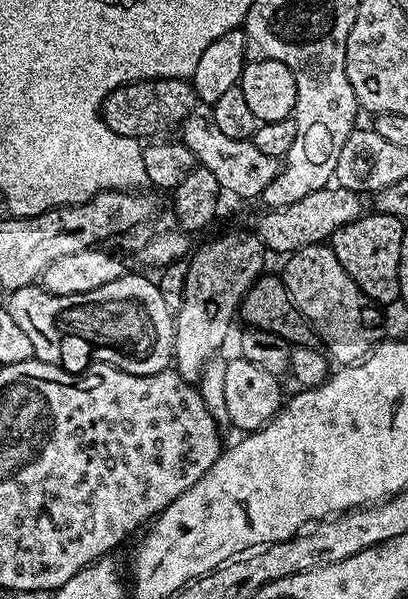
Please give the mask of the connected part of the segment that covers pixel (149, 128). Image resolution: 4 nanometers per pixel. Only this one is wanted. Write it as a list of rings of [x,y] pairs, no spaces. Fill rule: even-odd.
[[[143,79],[114,89],[100,106],[100,115],[114,133],[141,141],[160,137],[171,127],[179,128],[197,110],[198,100],[187,79]]]

